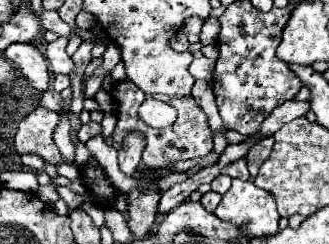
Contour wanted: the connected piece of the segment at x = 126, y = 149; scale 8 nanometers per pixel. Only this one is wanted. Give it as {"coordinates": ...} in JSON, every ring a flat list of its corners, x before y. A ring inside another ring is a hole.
{"coordinates":[[131,135,129,139,125,139,123,149,119,151,119,169,133,177,135,171,141,165,141,151,145,147,145,139,141,139,141,135]]}

